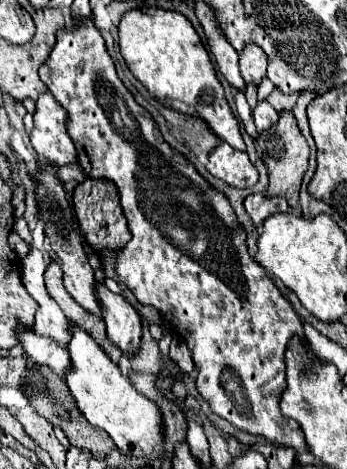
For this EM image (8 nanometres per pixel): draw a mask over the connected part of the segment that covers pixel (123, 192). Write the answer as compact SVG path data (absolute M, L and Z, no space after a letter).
M84 19L72 29L62 29L56 35L58 41L48 61L40 67L40 79L68 111L66 129L76 147L84 175L90 179L110 179L120 191L120 205L132 233L128 245L116 251L116 275L120 283L126 285L142 305L152 305L164 317L172 317L174 333L188 345L194 367L200 373L196 375L196 387L218 417L242 431L292 447L298 453L308 453L300 425L280 411L280 399L286 391L284 357L290 337L296 335L306 349L310 343L292 305L284 299L266 269L248 253L248 235L228 197L214 189L186 157L176 153L162 139L150 113L134 101L118 79L104 39L90 19Z

